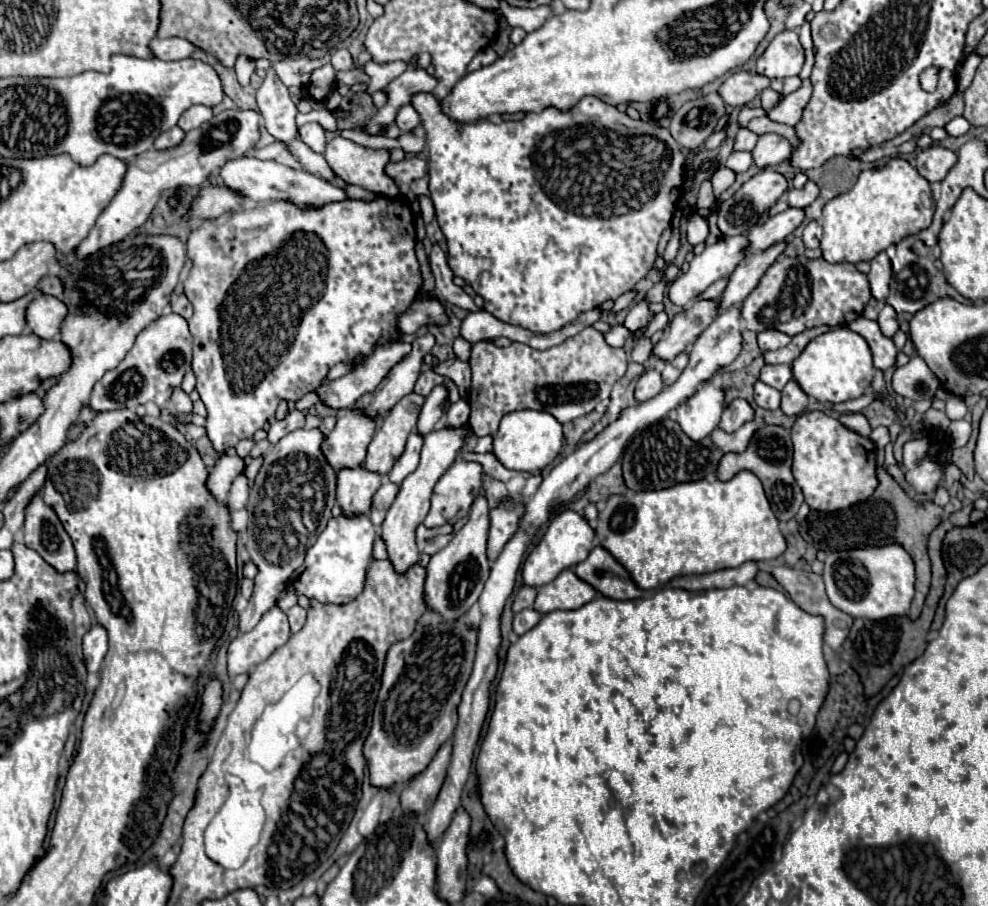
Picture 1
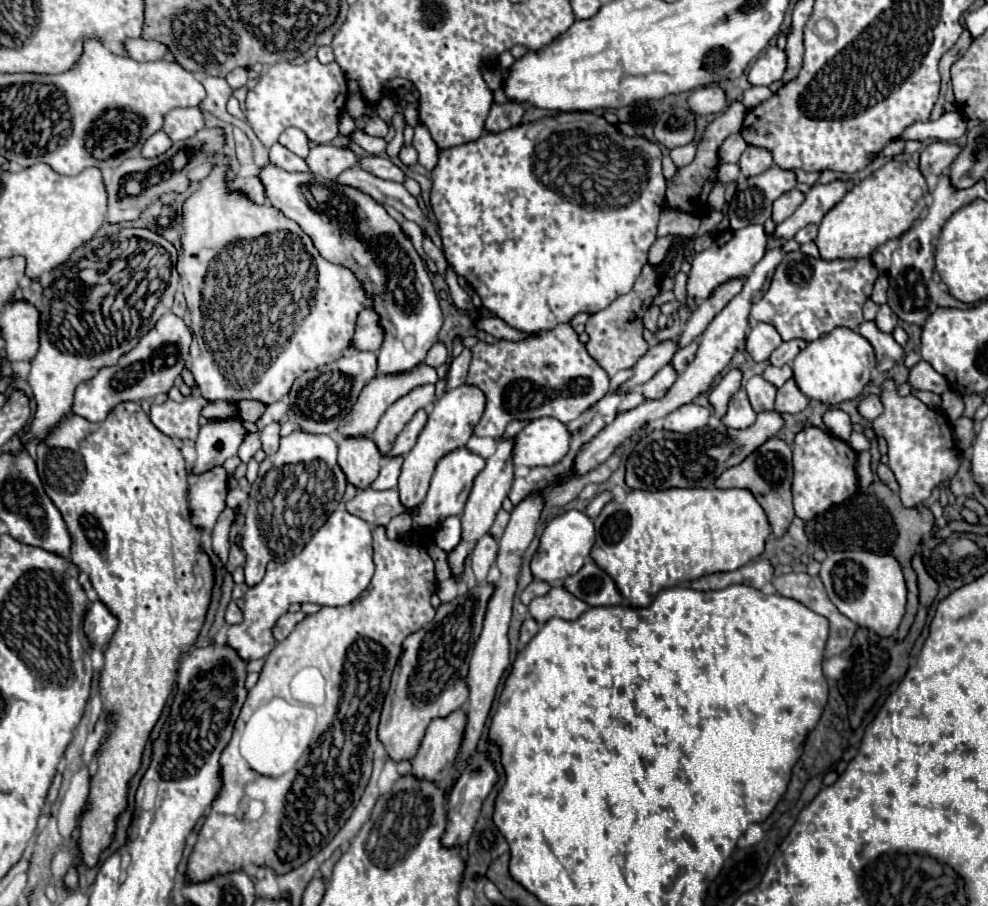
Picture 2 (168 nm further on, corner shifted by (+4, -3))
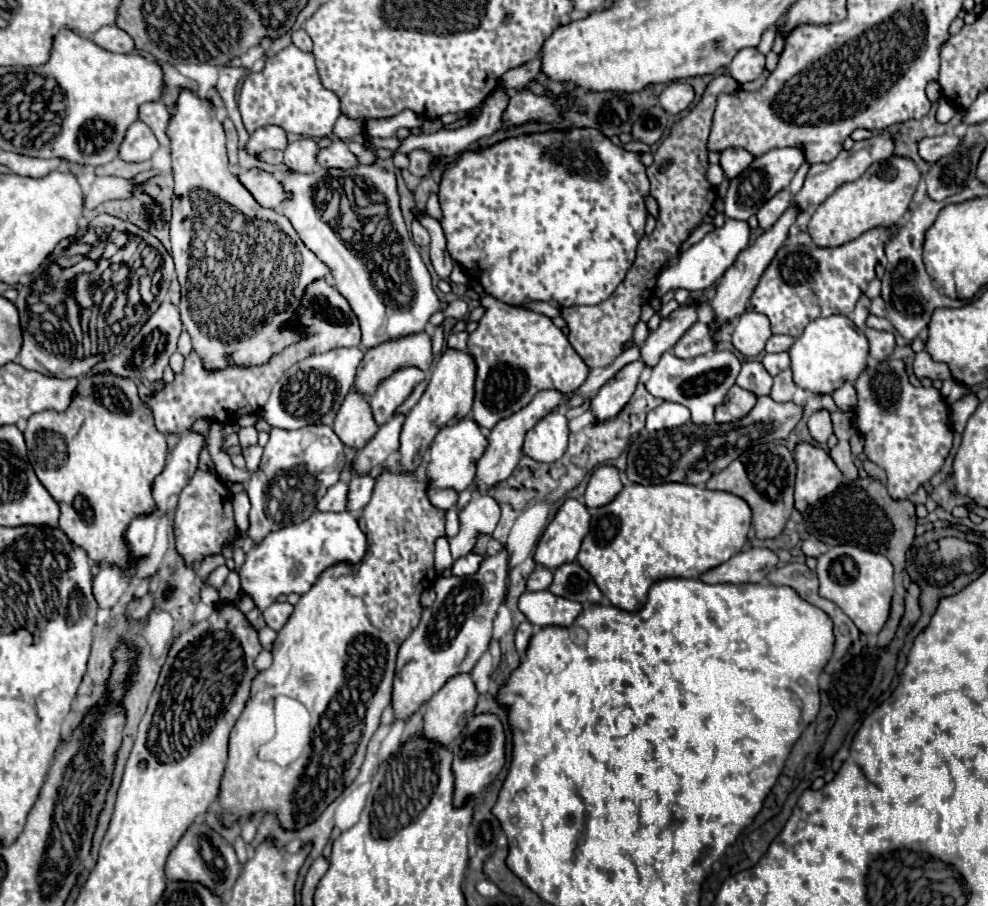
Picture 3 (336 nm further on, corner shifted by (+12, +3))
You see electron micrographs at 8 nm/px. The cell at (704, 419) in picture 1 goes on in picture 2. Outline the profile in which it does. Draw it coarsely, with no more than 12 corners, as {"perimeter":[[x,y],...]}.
{"perimeter":[[681,406],[667,414],[663,428],[691,434],[707,426],[709,408]]}

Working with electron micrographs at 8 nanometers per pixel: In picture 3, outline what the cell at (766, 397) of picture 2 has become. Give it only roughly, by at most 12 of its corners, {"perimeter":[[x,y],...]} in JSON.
{"perimeter":[[745,362],[737,386],[769,394],[773,378],[761,362]]}

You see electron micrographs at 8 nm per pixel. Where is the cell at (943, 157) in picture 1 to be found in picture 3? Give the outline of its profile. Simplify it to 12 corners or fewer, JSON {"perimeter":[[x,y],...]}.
{"perimeter":[[959,136],[925,138],[919,154],[927,162],[949,156],[961,144]]}

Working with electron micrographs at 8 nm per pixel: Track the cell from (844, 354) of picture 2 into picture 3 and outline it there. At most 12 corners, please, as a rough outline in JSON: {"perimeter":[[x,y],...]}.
{"perimeter":[[841,314],[809,322],[789,348],[815,394],[855,382],[869,342]]}

